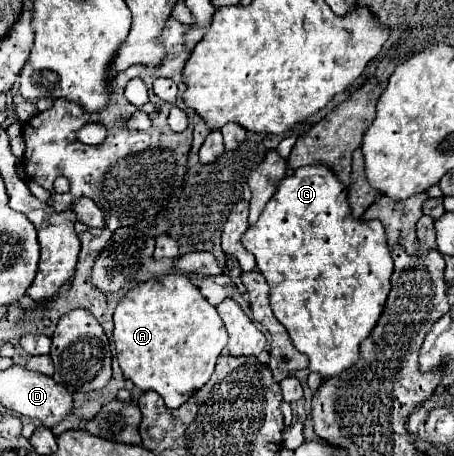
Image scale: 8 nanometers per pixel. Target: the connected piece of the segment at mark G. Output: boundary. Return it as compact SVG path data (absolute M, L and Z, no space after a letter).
M307 165L307 167L295 169L295 173L291 177L285 177L285 181L281 181L279 189L275 191L275 195L269 199L263 213L259 215L257 223L249 225L249 229L245 231L241 241L255 255L257 269L263 273L263 277L267 279L267 283L271 287L271 307L273 307L275 317L285 325L295 349L299 349L301 353L305 353L309 357L309 371L317 371L317 373L321 373L321 377L333 377L333 375L341 373L343 369L347 369L349 365L355 365L355 361L359 357L359 343L371 333L373 325L377 323L377 317L381 315L381 309L385 305L385 297L389 295L389 289L391 289L389 279L393 273L393 259L391 259L387 235L385 235L381 221L377 221L377 219L371 219L371 221L355 219L351 213L349 201L347 201L347 189L337 179L337 175L327 165Z

